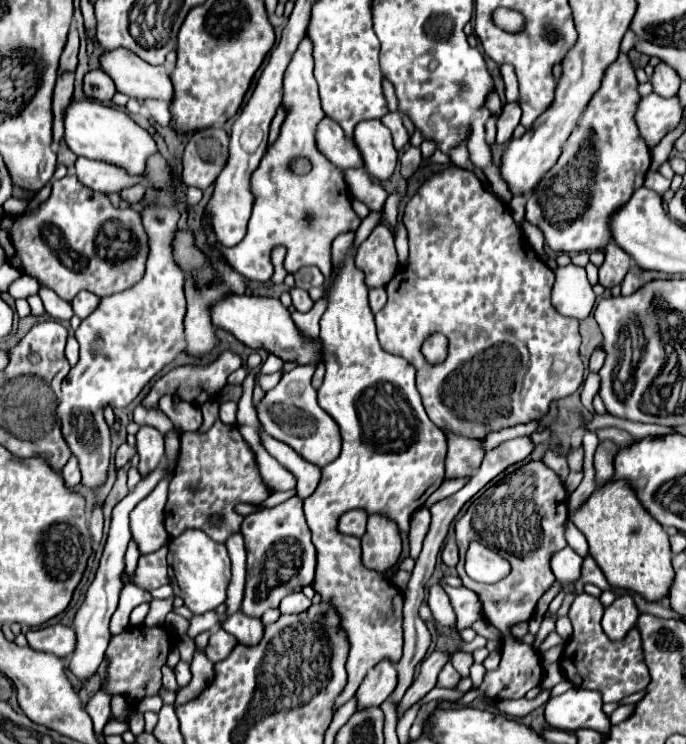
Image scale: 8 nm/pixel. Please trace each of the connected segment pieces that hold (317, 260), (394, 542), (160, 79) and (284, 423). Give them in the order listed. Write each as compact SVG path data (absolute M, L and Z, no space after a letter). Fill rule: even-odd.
M306 32L298 50L292 56L292 62L284 74L284 100L286 120L282 124L278 140L268 146L268 152L260 160L258 168L250 176L250 192L254 196L252 216L248 220L248 230L242 242L232 248L222 246L224 258L232 264L248 280L268 282L274 274L274 266L270 262L270 250L278 244L288 248L284 268L294 274L302 266L318 266L322 274L330 276L330 240L342 232L354 232L360 224L358 214L352 210L350 192L346 190L346 182L342 172L326 160L314 148L314 124L322 120L324 112L318 100L318 86L312 74L314 56L312 56L312 40ZM296 158L310 160L312 168L308 174L296 174L290 164Z
M382 514L368 518L366 534L362 536L362 562L366 568L384 572L392 568L400 556L400 530L396 522Z
M126 48L100 56L100 68L114 80L116 90L136 100L156 98L170 102L174 92L164 66L152 66Z
M306 364L306 366L294 368L286 376L282 376L278 386L268 390L264 400L260 402L258 420L266 434L270 434L272 438L294 448L306 462L322 468L330 460L338 458L342 440L340 440L340 432L338 432L338 426L334 424L334 420L328 416L328 412L324 412L318 406L316 390L310 386L312 374L314 374L314 366Z

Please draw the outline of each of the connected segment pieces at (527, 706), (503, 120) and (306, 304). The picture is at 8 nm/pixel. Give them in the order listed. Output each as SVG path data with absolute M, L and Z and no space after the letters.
M542 690L534 700L526 700L526 698L520 698L520 700L500 700L500 702L494 702L494 706L510 716L510 718L524 718L526 714L530 714L532 710L536 710L538 706L542 706L546 700L548 700L550 692Z
M506 104L502 108L502 114L496 122L496 128L498 128L498 136L496 136L496 144L504 144L512 138L512 132L514 128L520 124L520 108L518 104Z
M292 288L290 294L292 294L292 306L294 306L298 312L308 312L308 310L314 306L314 300L308 296L306 290L302 290L302 288Z

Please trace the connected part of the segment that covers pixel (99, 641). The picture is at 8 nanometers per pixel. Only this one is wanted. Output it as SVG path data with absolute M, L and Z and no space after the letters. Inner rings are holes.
M166 460L160 464L158 470L154 470L152 476L146 476L146 480L142 480L136 490L132 490L124 500L118 502L118 506L114 508L112 512L112 524L110 524L110 534L108 534L108 542L104 546L104 554L100 558L100 566L96 570L96 576L94 576L94 582L90 584L88 592L86 592L86 600L82 602L82 606L78 608L76 616L74 616L74 632L76 632L76 648L72 652L72 658L70 658L70 664L68 664L68 670L80 680L80 682L86 682L90 680L102 658L104 658L104 652L108 648L108 642L110 642L110 630L108 630L108 624L110 624L110 618L112 614L116 612L118 608L118 598L120 598L120 590L122 590L122 580L120 580L120 574L124 570L124 552L126 552L126 546L132 538L130 534L130 524L128 524L128 516L132 512L132 508L142 500L146 498L154 486L160 482L160 478L166 474Z

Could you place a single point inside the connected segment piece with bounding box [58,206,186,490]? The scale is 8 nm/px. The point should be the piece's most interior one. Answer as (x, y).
(131, 336)

